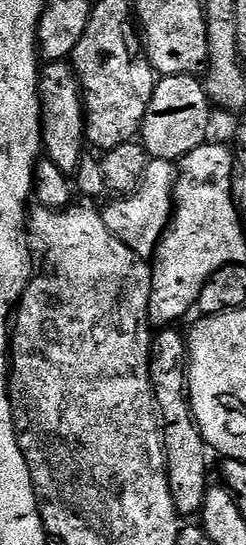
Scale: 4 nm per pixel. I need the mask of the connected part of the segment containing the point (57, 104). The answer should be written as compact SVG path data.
M68 60L45 61L40 66L41 79L41 143L44 156L59 171L76 174L81 158L86 156L85 100L81 98L81 81Z

